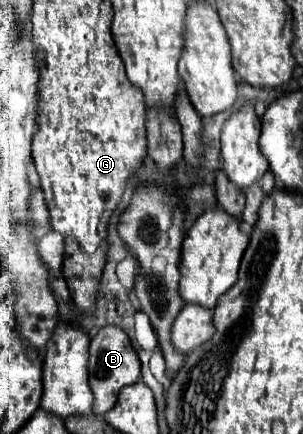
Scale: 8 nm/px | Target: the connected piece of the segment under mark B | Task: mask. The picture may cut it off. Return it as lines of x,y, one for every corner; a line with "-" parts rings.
105,325
97,331
91,339
89,347
89,385
93,391
93,413
103,415
107,413
119,395
119,389
125,385
133,385
139,381
141,375
141,361
127,337
127,333
117,325

